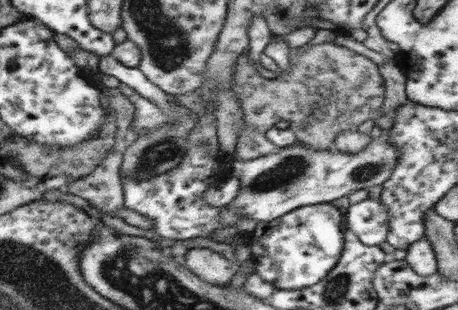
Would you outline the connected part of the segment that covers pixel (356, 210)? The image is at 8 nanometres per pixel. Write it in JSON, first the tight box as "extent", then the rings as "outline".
{"extent":[345,199,389,246],"outline":[[[365,199],[350,204],[345,215],[346,228],[368,246],[385,242],[389,232],[389,215],[380,199]]]}

